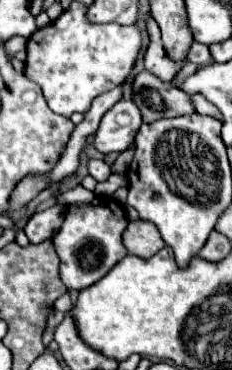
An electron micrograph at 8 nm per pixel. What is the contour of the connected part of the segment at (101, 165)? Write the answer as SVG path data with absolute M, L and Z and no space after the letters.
M91 159L87 167L89 167L89 175L95 177L97 181L105 181L111 175L109 165L105 161L101 161L101 159Z

